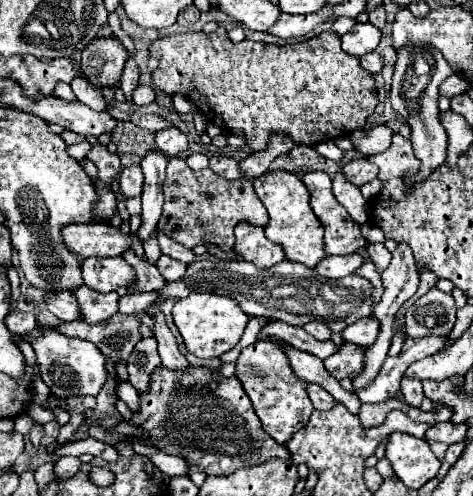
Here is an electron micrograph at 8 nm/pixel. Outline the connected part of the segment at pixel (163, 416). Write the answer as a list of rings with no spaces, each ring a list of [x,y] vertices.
[[[189,366],[189,372],[157,368],[151,374],[149,388],[139,392],[139,410],[133,412],[129,424],[141,428],[145,434],[133,438],[165,454],[181,456],[205,474],[227,476],[269,458],[289,460],[287,448],[275,444],[275,440],[263,432],[243,384],[235,380],[235,376],[219,378],[213,368]]]

